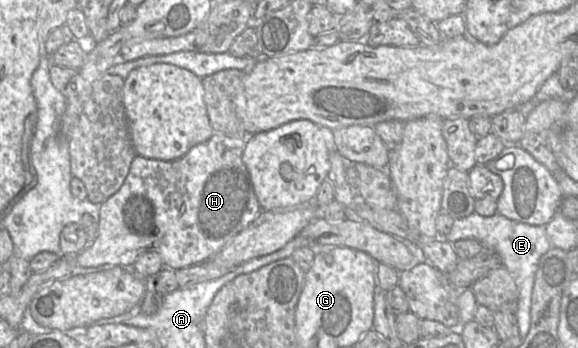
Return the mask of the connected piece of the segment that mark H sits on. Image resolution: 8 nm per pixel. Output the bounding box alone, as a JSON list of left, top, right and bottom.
[63,132,262,270]

